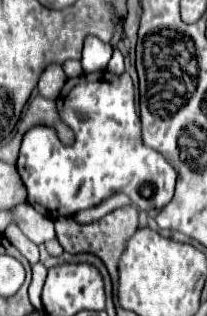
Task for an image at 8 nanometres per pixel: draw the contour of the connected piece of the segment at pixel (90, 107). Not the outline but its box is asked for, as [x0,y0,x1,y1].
[18,71,176,217]

